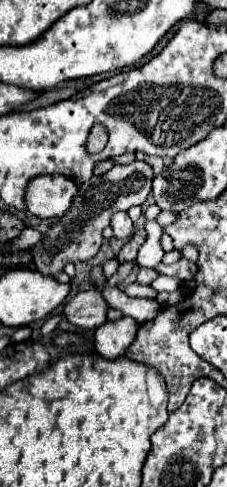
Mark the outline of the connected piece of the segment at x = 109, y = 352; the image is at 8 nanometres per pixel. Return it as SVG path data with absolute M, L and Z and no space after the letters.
M122 317L118 321L112 321L112 323L98 327L94 333L96 353L100 353L106 359L124 357L128 345L136 337L138 327L140 327L140 323L132 317Z

